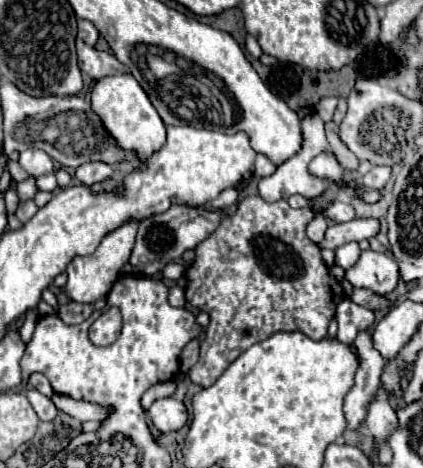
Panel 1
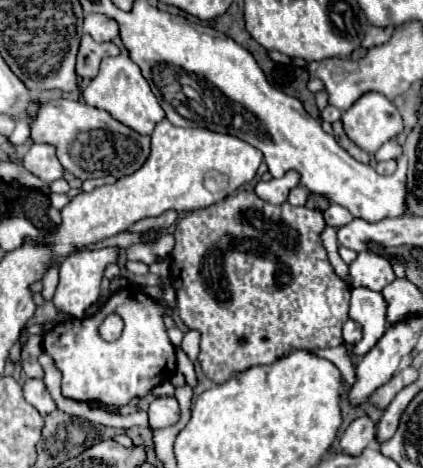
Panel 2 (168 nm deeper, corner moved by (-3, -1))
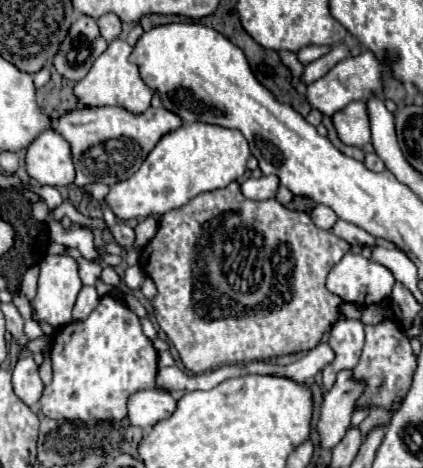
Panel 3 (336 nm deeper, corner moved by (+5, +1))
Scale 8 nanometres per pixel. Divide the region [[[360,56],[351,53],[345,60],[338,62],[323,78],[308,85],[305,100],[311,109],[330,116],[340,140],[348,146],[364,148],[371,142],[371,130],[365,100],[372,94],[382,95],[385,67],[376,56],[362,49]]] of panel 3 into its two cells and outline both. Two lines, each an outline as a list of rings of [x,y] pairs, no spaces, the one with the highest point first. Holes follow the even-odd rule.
[[[362,49],[360,56],[351,53],[345,60],[338,62],[323,78],[308,85],[305,100],[310,104],[311,109],[321,112],[325,116],[332,116],[335,112],[346,108],[350,102],[365,101],[372,94],[382,95],[383,78],[385,67],[376,60],[376,56],[367,50]]]
[[[365,101],[350,102],[331,116],[336,133],[348,146],[364,148],[371,142],[371,130]]]

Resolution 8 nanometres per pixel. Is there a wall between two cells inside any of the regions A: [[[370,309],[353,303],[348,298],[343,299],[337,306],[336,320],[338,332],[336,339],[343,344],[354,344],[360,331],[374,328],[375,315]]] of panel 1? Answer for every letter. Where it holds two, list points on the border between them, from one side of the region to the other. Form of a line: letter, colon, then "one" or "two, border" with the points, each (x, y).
A: one

